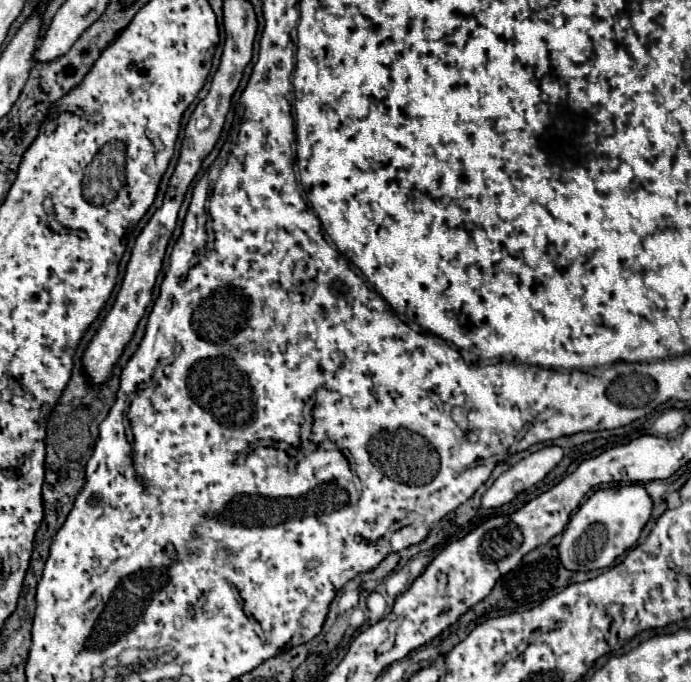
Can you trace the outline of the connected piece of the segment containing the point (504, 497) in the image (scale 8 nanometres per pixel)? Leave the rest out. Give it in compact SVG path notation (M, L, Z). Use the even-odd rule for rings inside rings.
M545 446L527 458L519 460L513 468L503 472L493 486L483 494L483 508L497 508L511 502L519 492L541 482L563 458L563 450L559 446Z

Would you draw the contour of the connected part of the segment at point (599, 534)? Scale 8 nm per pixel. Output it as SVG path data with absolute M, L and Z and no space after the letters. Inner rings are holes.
M621 484L597 490L583 506L579 506L579 510L571 516L567 528L563 530L559 544L561 564L571 572L609 568L617 556L621 556L637 542L643 526L651 516L651 508L653 502L647 496L645 488L639 484Z

